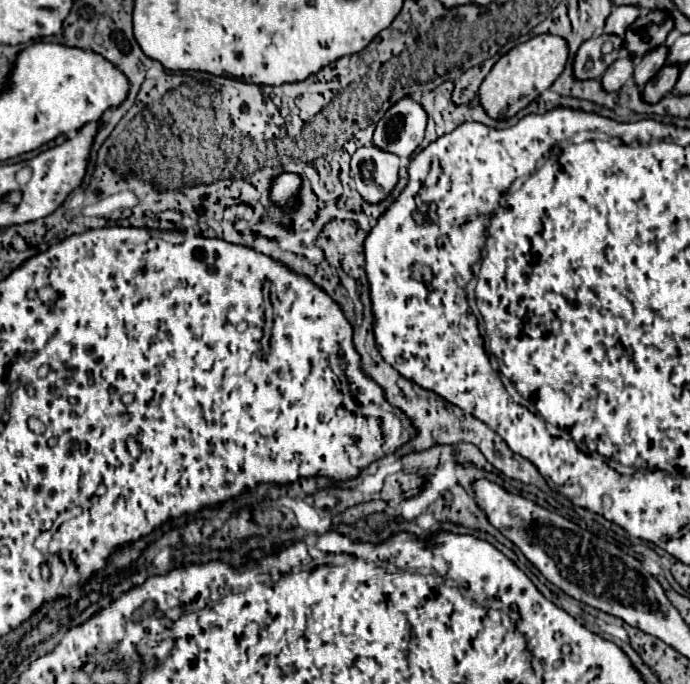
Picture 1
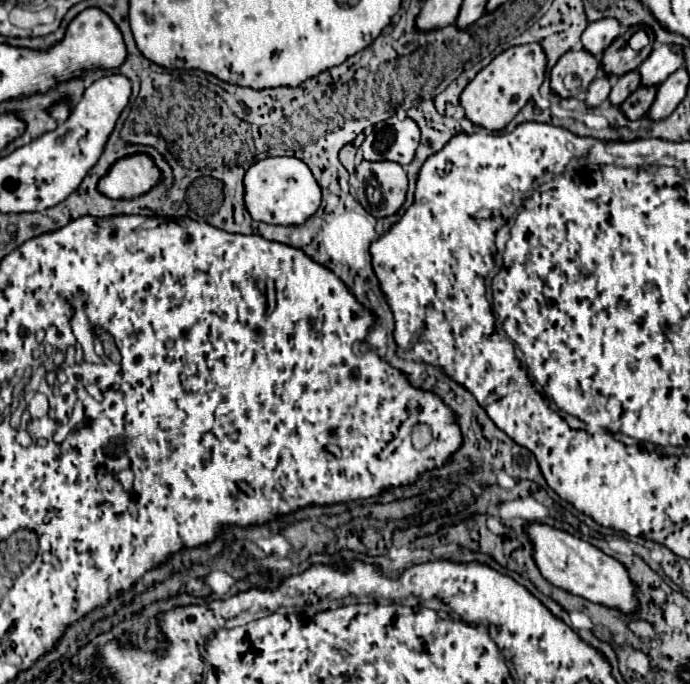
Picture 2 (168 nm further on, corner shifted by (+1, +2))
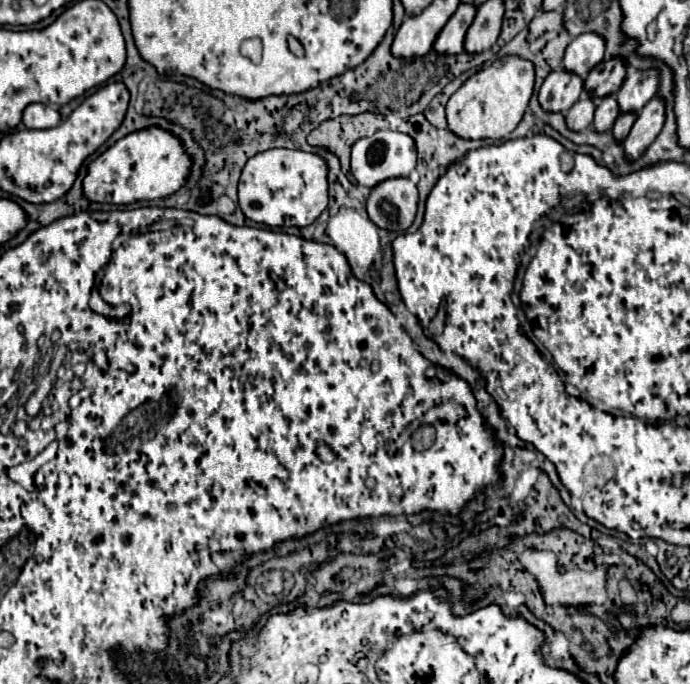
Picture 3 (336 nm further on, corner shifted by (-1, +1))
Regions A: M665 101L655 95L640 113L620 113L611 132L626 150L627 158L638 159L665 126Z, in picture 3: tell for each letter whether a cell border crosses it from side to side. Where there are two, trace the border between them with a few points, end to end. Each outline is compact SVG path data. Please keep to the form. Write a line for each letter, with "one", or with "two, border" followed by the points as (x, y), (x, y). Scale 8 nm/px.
A: two, border (639, 113), (631, 128), (622, 142)

